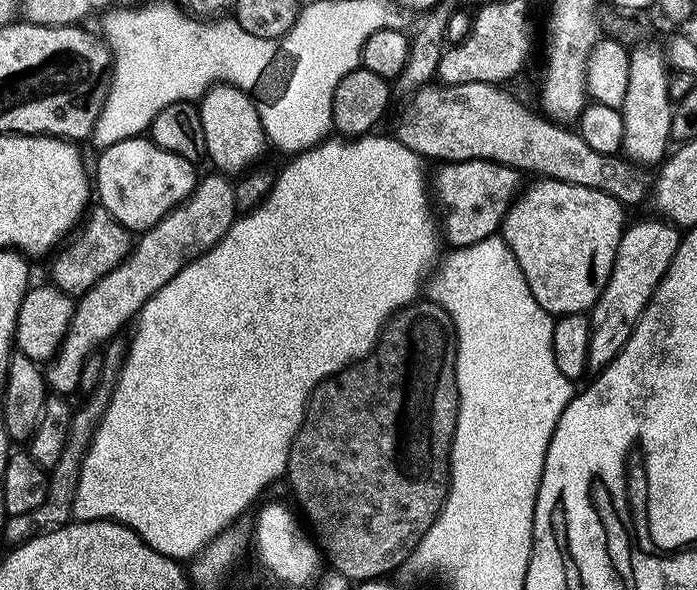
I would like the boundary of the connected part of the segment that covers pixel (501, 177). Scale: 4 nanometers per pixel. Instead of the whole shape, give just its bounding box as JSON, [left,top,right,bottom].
[430,160,521,248]

